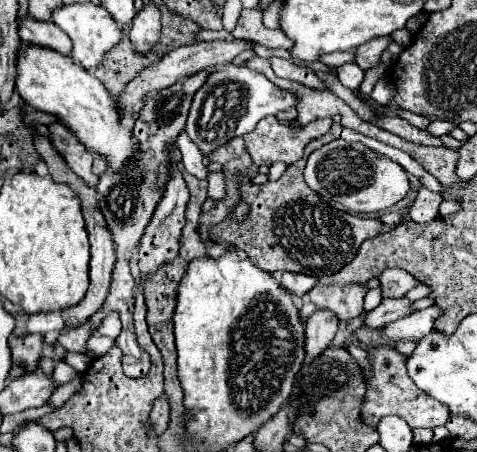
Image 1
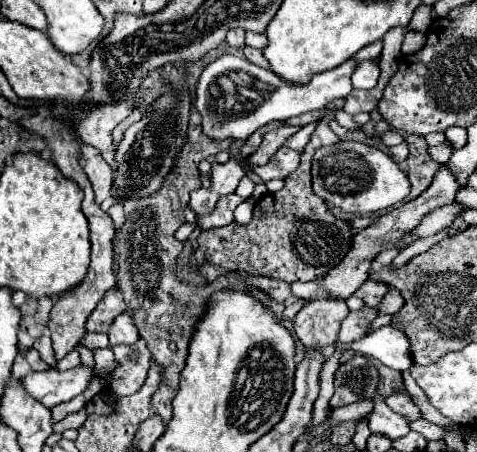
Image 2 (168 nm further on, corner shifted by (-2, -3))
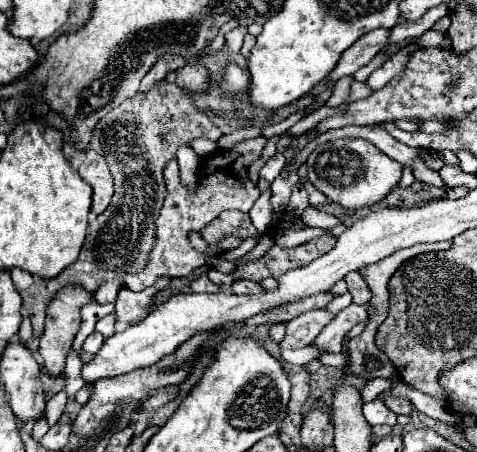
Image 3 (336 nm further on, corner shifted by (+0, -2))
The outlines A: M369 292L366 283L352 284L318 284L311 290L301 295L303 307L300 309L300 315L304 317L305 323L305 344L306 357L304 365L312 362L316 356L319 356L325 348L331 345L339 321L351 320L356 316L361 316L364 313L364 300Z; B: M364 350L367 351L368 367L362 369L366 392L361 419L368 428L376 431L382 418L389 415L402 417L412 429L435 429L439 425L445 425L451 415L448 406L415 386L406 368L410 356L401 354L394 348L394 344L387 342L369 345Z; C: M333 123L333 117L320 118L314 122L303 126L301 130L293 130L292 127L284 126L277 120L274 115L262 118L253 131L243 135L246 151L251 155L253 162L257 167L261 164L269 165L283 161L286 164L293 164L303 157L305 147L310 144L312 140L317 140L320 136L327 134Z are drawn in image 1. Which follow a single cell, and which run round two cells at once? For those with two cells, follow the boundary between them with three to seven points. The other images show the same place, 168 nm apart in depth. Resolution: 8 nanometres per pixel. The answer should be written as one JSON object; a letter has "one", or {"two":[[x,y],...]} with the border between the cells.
{"A":{"two":[[305,319],[316,310],[327,308],[335,314],[335,318],[338,321]]},"B":"one","C":"one"}

